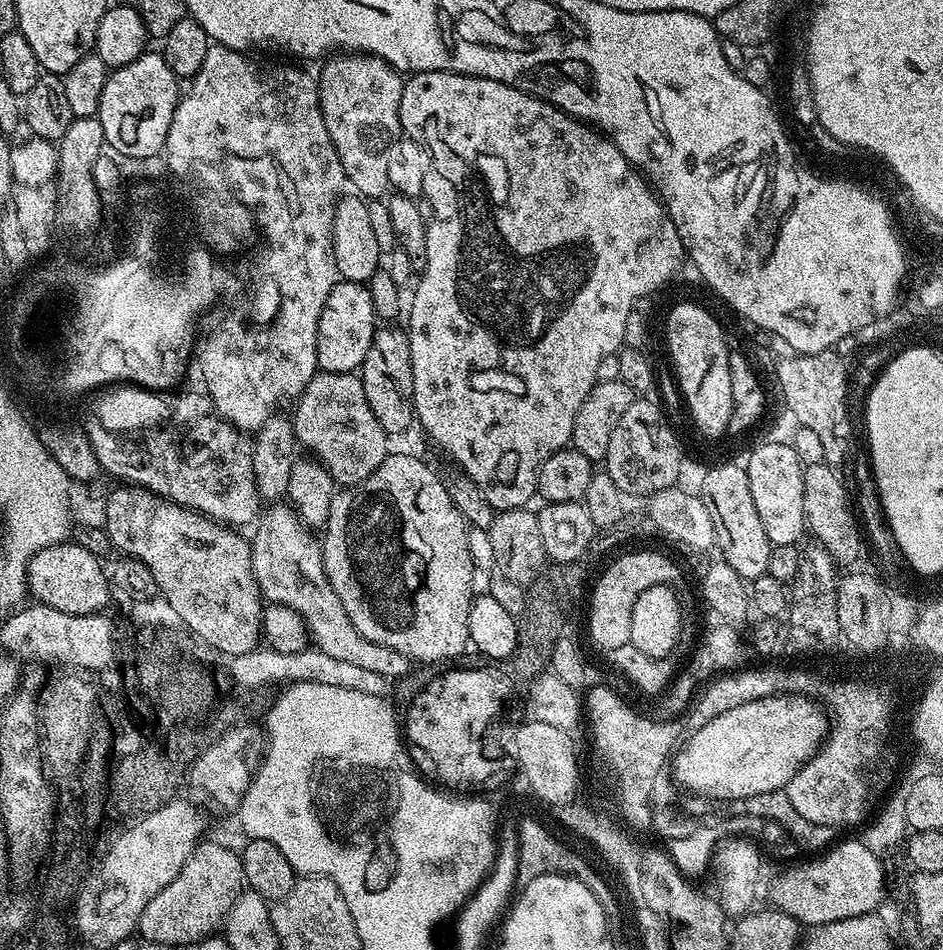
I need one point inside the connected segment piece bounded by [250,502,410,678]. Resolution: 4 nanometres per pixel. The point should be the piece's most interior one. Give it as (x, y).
(287, 557)

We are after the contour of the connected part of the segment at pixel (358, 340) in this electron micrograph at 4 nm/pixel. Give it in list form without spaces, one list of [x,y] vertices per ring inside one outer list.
[[[340,280],[334,290],[330,290],[330,298],[326,298],[326,306],[318,318],[317,369],[321,372],[356,372],[364,363],[377,327],[374,302],[367,287],[352,280]]]

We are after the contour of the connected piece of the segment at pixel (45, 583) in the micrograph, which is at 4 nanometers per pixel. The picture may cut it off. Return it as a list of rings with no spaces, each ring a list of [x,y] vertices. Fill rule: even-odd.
[[[72,543],[55,544],[34,555],[29,564],[29,591],[39,603],[54,606],[54,610],[62,610],[62,614],[103,613],[108,604],[109,573],[90,549]]]

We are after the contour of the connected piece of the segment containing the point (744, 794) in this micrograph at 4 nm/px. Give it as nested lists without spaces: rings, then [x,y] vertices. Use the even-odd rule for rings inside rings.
[[[786,692],[746,702],[742,706],[726,710],[726,714],[718,714],[718,718],[710,718],[710,722],[706,722],[702,730],[691,733],[674,757],[675,781],[683,789],[689,788],[712,800],[748,802],[758,795],[785,789],[796,772],[819,751],[829,732],[829,721],[817,701],[810,696]]]

